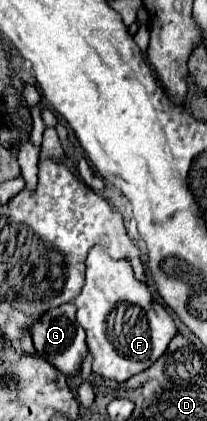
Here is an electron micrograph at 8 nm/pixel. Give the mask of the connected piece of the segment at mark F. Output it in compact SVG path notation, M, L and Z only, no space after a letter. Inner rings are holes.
M97 244L89 250L85 266L85 286L73 304L77 306L77 322L87 332L87 346L93 354L93 372L117 382L125 382L153 366L163 356L169 342L177 336L177 326L167 310L163 310L163 318L151 310L153 296L149 288L135 278L127 260L113 260L103 244ZM117 308L119 328L107 324L107 318Z

